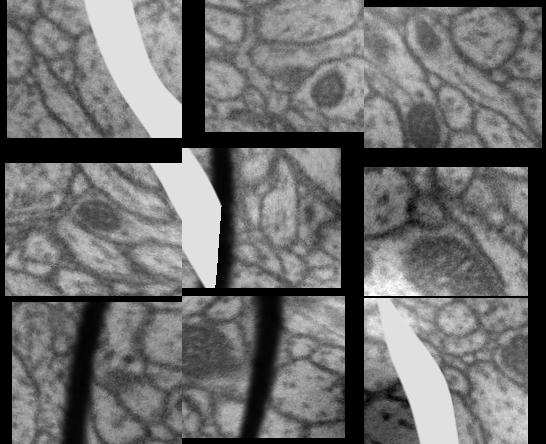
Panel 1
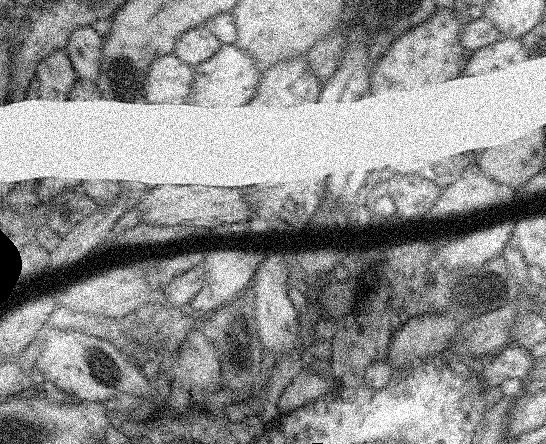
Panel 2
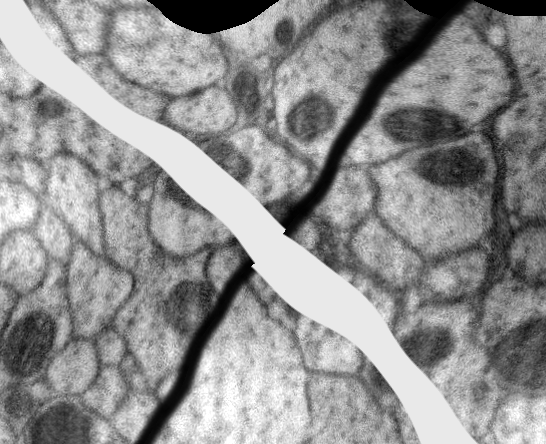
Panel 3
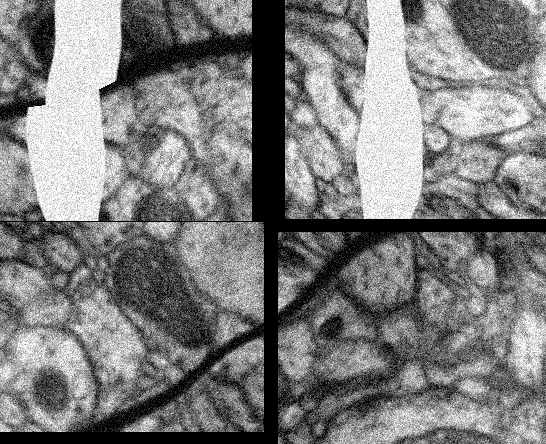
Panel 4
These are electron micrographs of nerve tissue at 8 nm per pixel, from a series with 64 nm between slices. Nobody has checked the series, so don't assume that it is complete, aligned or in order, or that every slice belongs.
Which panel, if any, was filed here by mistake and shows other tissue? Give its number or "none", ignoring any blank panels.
3

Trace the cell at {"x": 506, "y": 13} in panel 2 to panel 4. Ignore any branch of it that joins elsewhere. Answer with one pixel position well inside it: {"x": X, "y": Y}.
{"x": 14, "y": 280}

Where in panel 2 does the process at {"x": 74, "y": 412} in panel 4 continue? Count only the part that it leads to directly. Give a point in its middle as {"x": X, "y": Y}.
{"x": 512, "y": 147}

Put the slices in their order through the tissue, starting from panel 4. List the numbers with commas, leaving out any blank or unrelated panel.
4, 1, 2

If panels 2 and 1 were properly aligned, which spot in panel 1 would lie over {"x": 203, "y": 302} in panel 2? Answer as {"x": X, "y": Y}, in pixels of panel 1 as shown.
{"x": 211, "y": 43}

